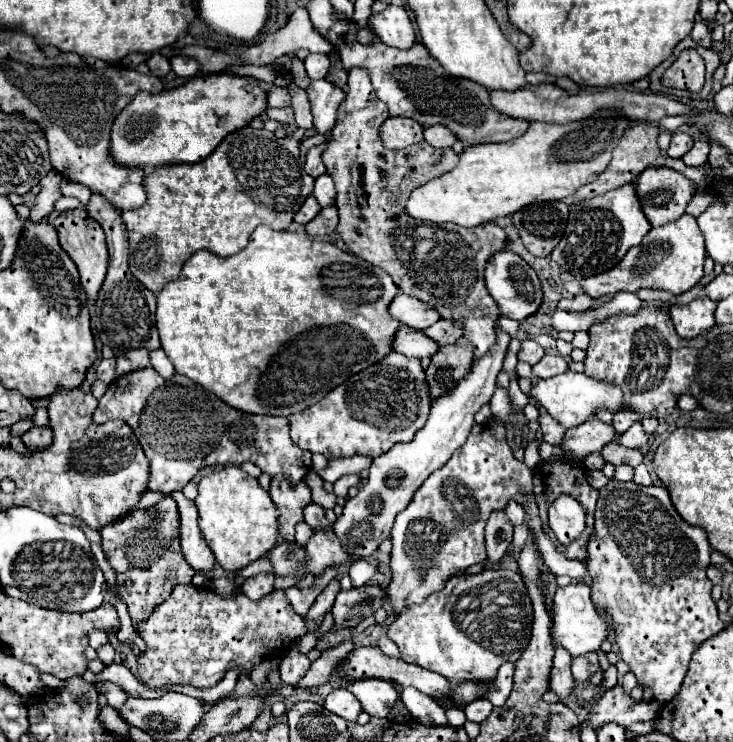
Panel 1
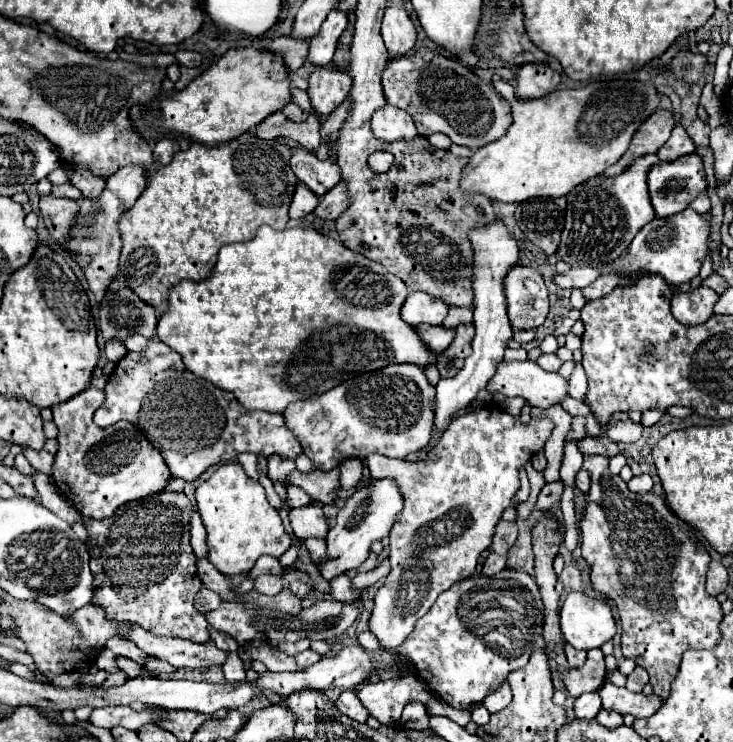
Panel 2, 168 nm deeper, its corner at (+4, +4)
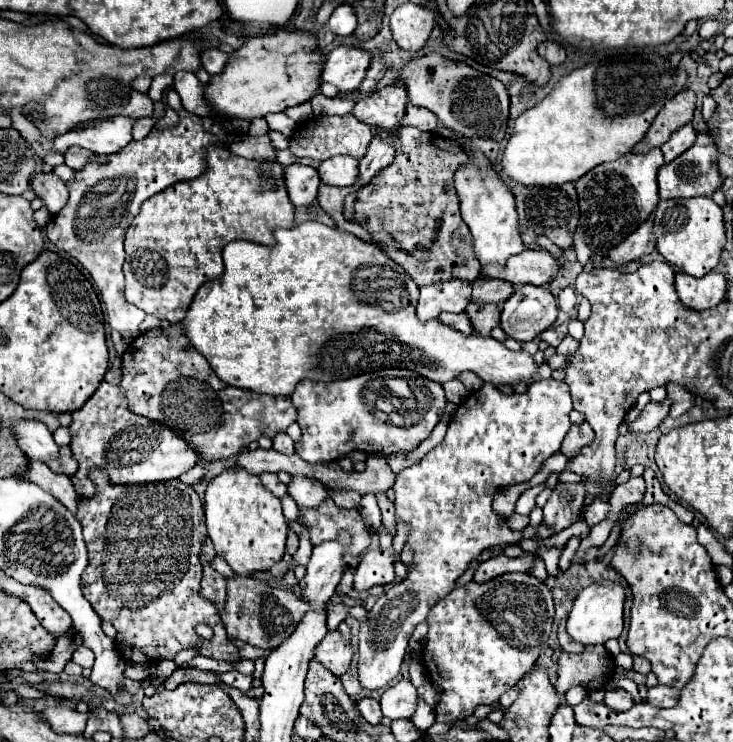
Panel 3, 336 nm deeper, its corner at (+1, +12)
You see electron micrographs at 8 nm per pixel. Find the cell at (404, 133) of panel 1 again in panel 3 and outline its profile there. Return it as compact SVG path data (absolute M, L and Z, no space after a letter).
M391 84L391 86L385 86L377 92L373 92L371 96L361 98L355 104L351 114L357 120L361 120L363 124L391 130L391 128L399 126L399 122L405 114L407 102L409 102L407 90L403 86Z

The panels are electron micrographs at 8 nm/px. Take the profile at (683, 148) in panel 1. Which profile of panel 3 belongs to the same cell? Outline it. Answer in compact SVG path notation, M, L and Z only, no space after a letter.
M685 124L685 126L681 126L679 130L675 130L673 136L661 146L661 150L663 150L663 154L665 154L665 162L669 164L669 162L675 160L679 154L683 154L687 148L691 148L693 142L695 142L695 136L697 136L697 132L693 130L691 124Z

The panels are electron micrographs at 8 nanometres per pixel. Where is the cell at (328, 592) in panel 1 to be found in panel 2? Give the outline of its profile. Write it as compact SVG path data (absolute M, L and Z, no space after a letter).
M340 574L330 580L330 596L334 600L358 600L360 594L360 590L354 590L350 586L350 578L346 574Z

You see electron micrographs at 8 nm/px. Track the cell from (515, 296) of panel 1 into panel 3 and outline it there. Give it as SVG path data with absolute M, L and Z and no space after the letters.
M517 286L515 296L503 302L501 328L509 338L517 342L535 340L543 330L551 328L555 320L557 300L549 290L541 286Z

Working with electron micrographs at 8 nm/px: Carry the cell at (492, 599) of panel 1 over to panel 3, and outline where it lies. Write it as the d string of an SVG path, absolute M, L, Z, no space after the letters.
M503 574L495 580L489 580L487 584L477 584L477 582L469 582L467 586L463 588L455 588L449 596L445 596L443 600L439 600L431 610L429 610L429 634L427 634L427 644L425 644L425 662L427 662L427 674L431 678L433 684L439 686L441 690L441 700L439 704L435 706L435 722L455 722L459 718L467 718L475 712L477 706L481 704L497 704L501 694L507 692L509 688L513 688L535 664L541 648L547 644L549 640L549 632L551 632L551 624L553 624L553 614L555 614L555 608L553 608L553 598L551 598L551 590L547 588L547 584L543 584L541 580L537 580L535 576L531 574Z

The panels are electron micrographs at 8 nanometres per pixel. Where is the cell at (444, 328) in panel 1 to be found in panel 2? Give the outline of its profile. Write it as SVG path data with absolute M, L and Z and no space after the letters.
M450 308L442 326L448 330L448 328L456 328L460 324L470 324L470 322L472 322L472 308Z

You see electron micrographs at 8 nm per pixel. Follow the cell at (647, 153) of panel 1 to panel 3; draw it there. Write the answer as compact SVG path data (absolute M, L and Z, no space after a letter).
M693 90L679 92L675 98L671 98L661 108L661 112L653 120L649 132L633 148L633 152L645 154L645 152L653 150L653 148L663 146L677 128L681 128L681 126L685 126L685 124L689 124L693 120L693 110L695 110L695 92Z

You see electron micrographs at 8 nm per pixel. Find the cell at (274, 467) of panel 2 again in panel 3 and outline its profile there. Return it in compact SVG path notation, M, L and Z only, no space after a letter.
M281 432L281 434L277 434L277 436L273 438L273 448L275 448L277 452L281 452L281 454L293 454L293 452L295 452L293 440L291 440L285 432Z

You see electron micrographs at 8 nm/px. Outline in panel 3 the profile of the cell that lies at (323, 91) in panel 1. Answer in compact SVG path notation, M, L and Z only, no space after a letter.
M337 46L325 62L323 82L335 84L341 92L357 90L369 70L371 54L363 48Z

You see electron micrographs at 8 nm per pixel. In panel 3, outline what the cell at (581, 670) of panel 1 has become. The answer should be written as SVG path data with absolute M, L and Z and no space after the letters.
M563 618L561 624L559 624L559 644L561 644L561 648L567 650L567 652L583 652L583 644L581 644L581 642L575 642L575 640L567 634L565 620L567 620L567 618Z

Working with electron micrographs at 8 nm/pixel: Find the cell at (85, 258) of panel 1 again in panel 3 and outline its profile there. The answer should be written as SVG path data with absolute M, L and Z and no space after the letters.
M45 172L33 174L31 176L31 188L45 202L45 206L49 208L51 214L57 214L67 204L67 198L69 198L67 186L53 172L49 172L49 174L45 174Z

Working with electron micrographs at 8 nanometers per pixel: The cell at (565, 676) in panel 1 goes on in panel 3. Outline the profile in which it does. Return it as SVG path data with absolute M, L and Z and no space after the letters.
M585 482L577 484L557 484L543 506L543 520L553 530L559 532L569 528L573 522L581 518L583 498L587 494Z

